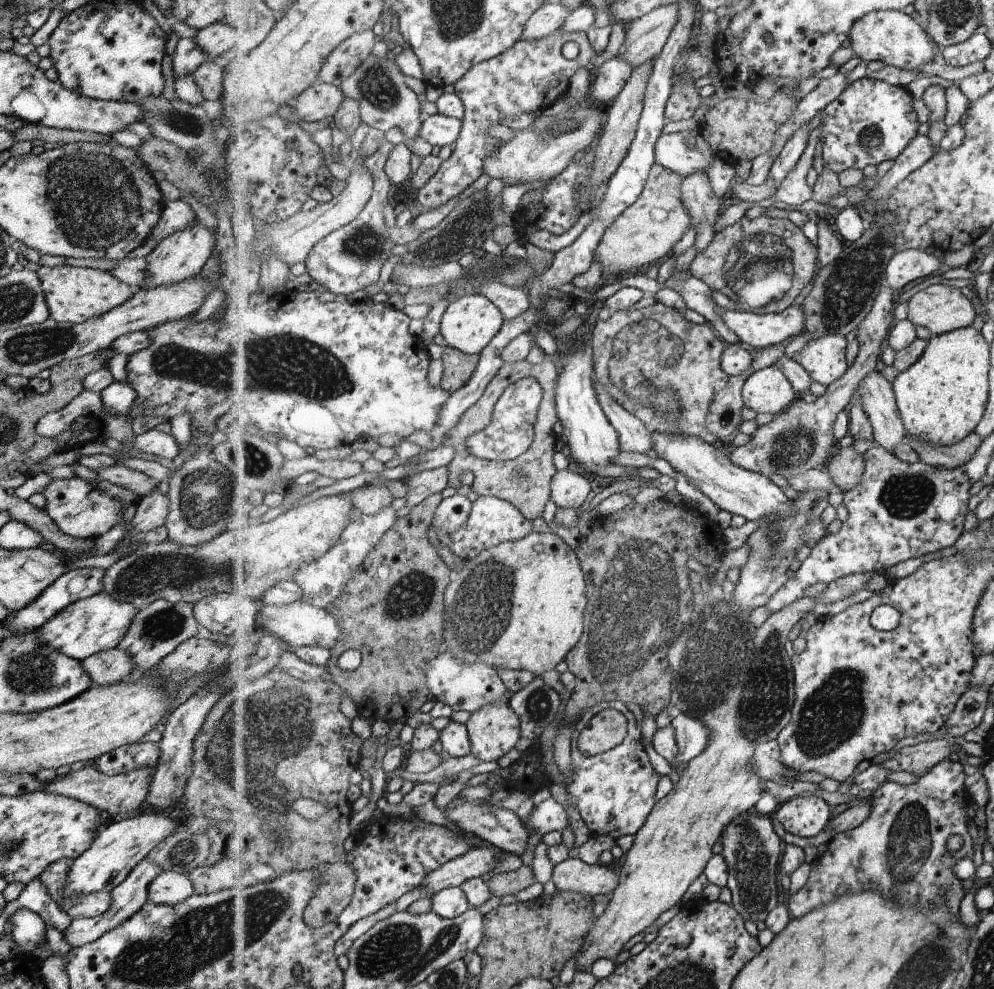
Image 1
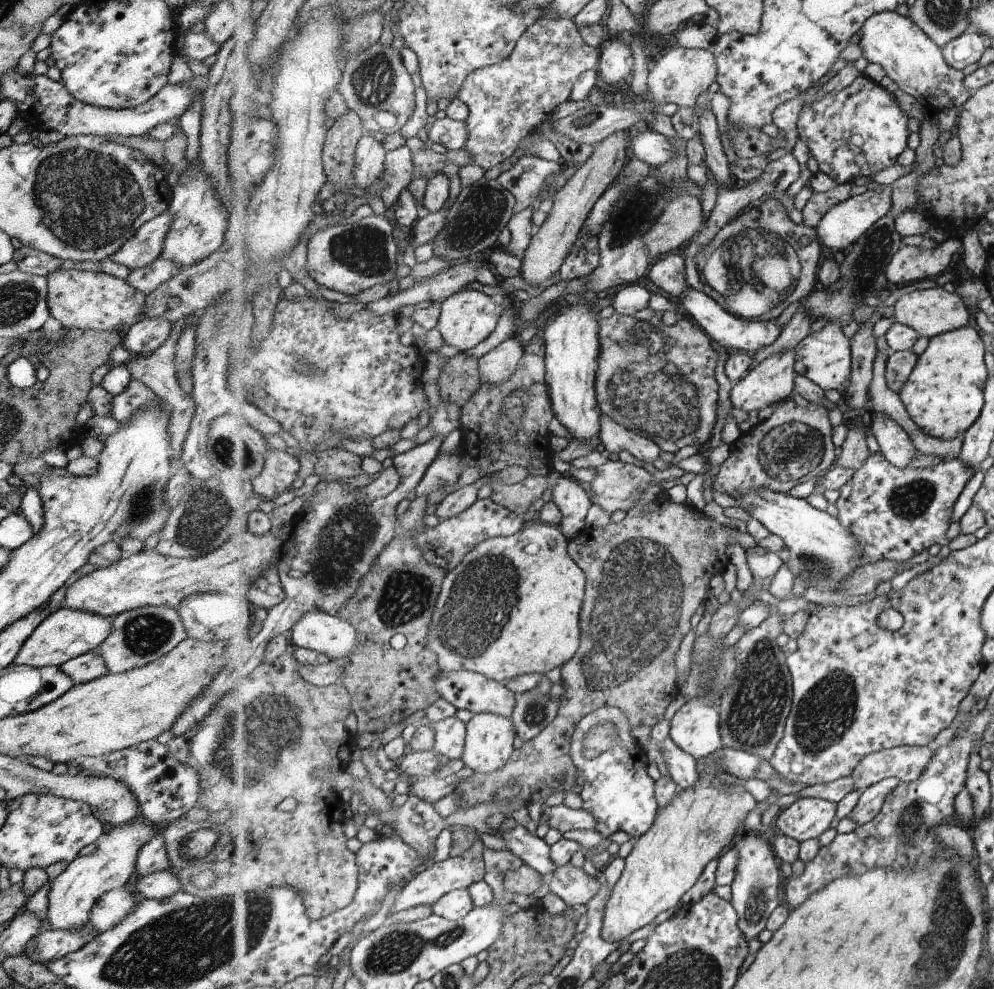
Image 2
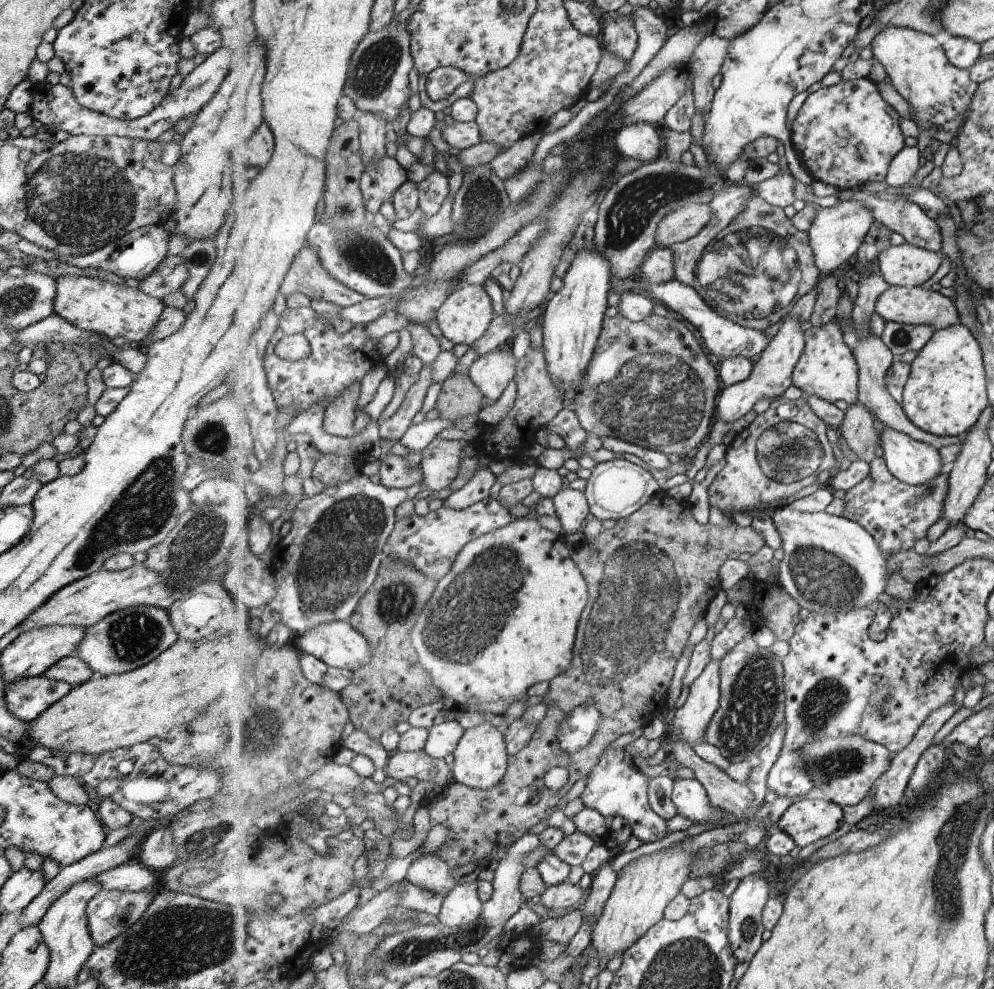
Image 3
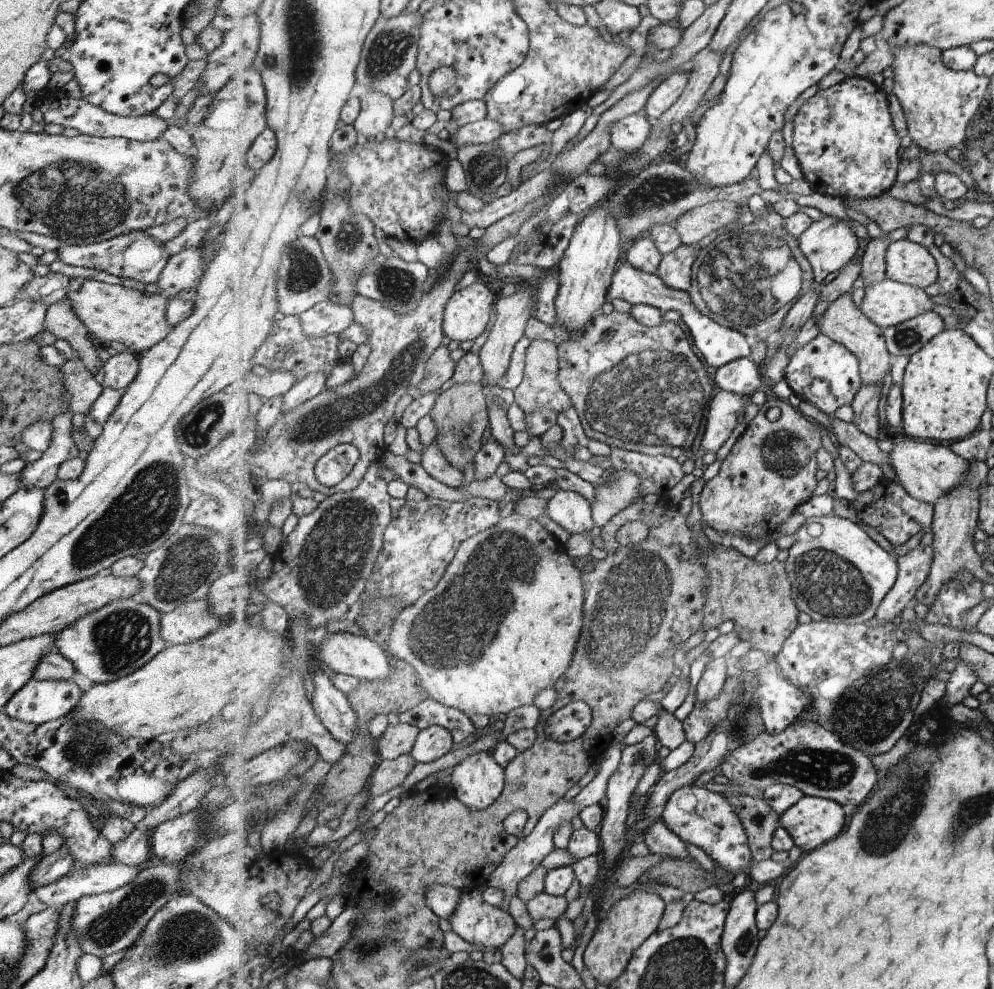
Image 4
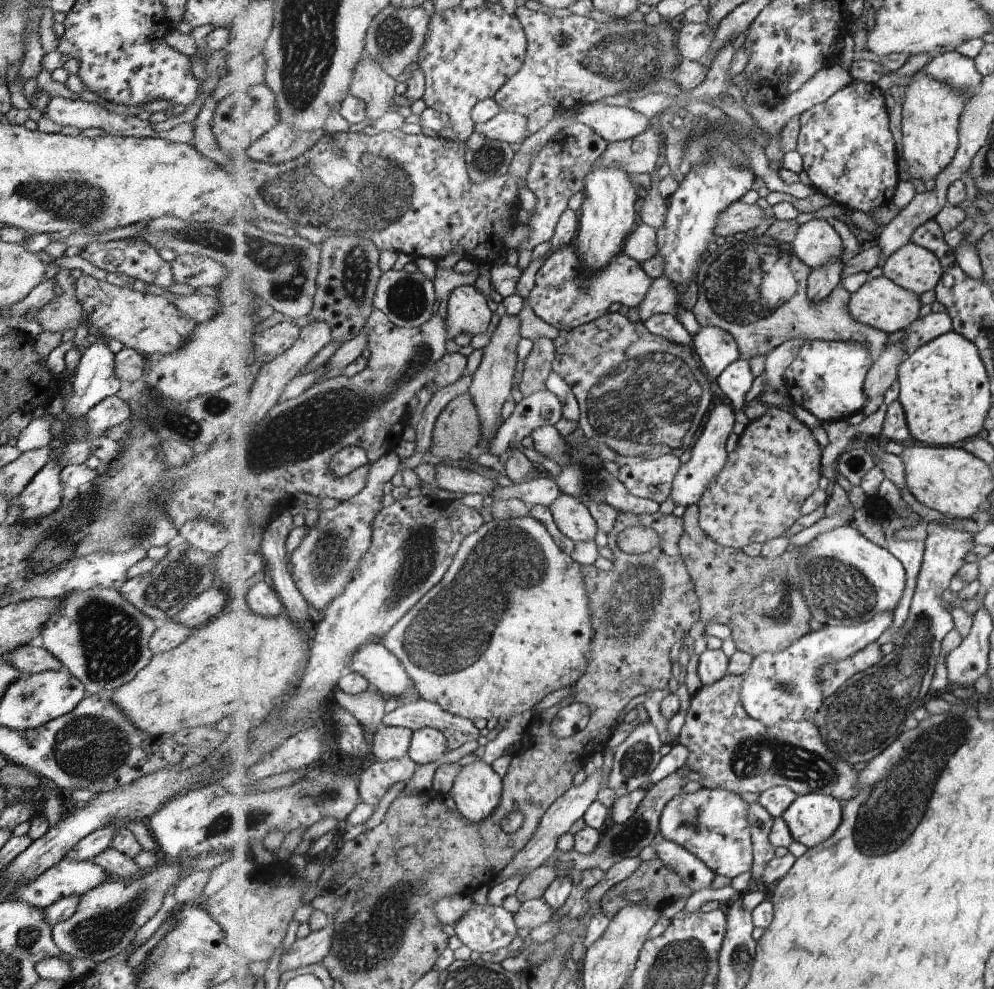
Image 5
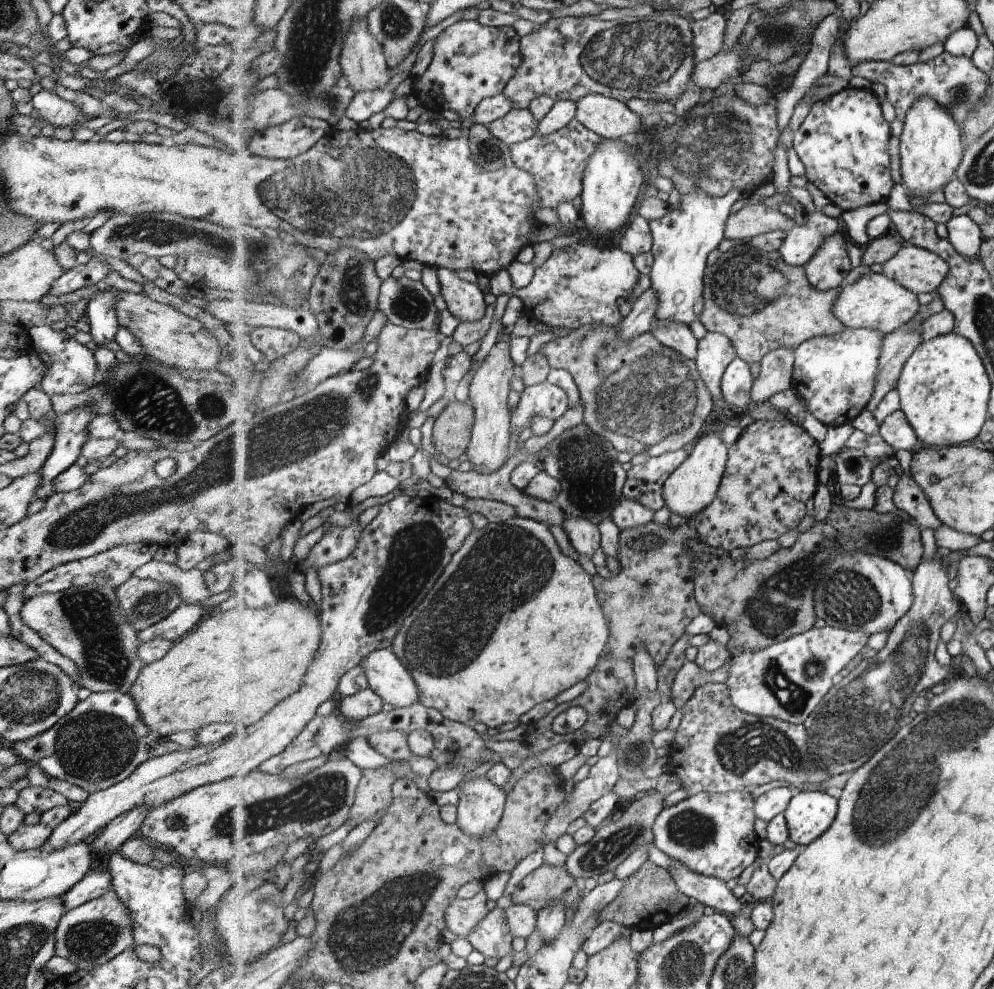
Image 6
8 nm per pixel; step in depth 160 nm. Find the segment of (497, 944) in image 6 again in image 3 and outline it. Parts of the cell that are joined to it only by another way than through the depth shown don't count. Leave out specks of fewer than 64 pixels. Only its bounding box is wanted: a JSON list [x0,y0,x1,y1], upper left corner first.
[437,882,482,928]

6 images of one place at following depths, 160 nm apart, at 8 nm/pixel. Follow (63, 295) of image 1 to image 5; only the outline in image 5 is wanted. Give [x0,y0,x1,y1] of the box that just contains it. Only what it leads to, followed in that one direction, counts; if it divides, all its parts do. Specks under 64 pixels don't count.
[74,274,196,359]

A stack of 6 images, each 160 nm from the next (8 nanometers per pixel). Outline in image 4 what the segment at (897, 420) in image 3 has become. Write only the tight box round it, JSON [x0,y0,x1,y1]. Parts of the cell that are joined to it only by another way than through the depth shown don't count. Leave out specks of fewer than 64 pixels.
[821,293,892,388]

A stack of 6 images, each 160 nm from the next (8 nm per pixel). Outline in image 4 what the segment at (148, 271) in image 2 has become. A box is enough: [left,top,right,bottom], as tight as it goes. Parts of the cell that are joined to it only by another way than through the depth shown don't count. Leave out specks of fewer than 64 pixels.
[154,246,204,299]

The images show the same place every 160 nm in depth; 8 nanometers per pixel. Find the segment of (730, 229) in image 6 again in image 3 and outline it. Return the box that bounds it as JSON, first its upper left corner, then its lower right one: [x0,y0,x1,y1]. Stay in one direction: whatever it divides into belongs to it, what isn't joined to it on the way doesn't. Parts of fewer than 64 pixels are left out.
[656,202,711,248]

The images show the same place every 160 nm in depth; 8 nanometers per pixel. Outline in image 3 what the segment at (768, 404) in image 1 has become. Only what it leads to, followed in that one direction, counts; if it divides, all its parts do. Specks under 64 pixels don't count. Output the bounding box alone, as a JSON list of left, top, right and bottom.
[717,314,806,423]

